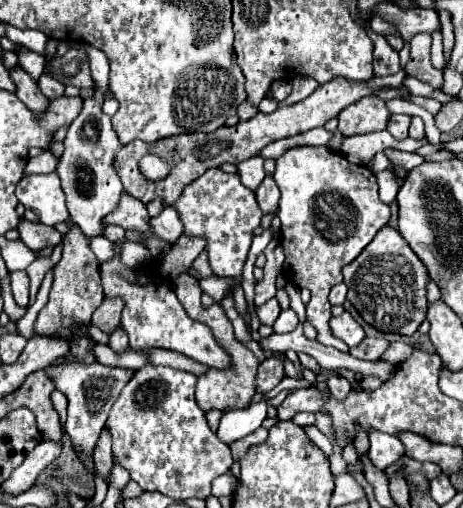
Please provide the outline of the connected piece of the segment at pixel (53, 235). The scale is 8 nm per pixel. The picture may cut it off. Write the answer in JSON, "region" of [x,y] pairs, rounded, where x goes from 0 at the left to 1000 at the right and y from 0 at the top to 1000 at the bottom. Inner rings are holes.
{"region":[[[52,429],[39,441],[39,457],[43,457],[43,472],[69,492],[91,492],[99,484],[125,484],[134,476],[134,461],[121,449],[95,445],[95,441],[69,441]]]}

